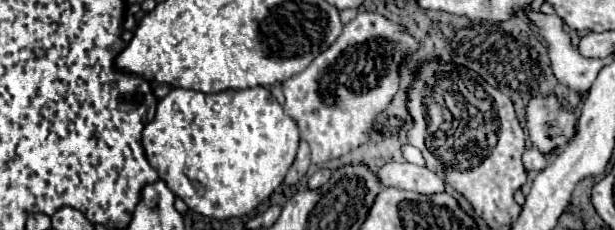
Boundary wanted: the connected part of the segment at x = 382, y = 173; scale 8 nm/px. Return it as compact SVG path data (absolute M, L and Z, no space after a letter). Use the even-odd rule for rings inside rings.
M387 163L379 167L375 175L385 187L407 189L425 195L433 195L445 189L445 181L439 175L429 171L427 167L419 167L413 163Z

